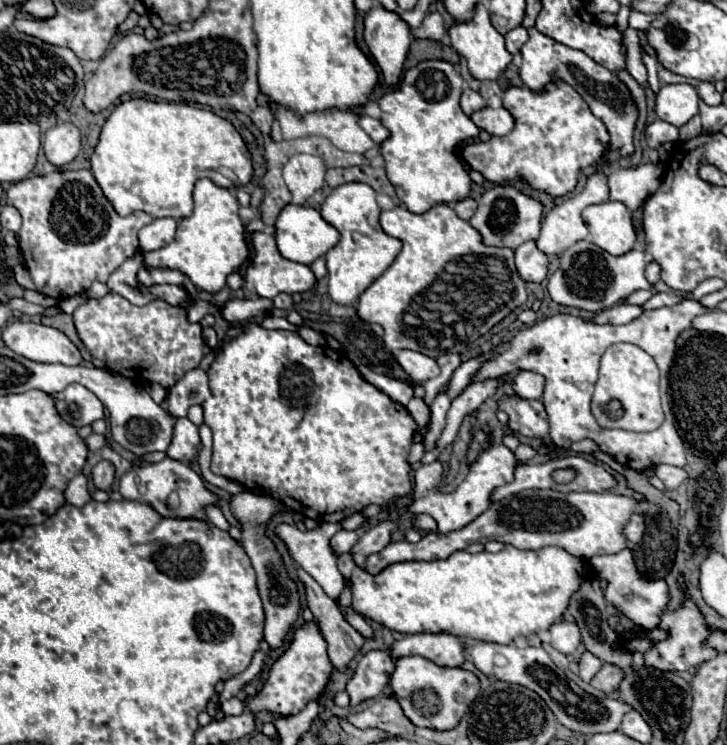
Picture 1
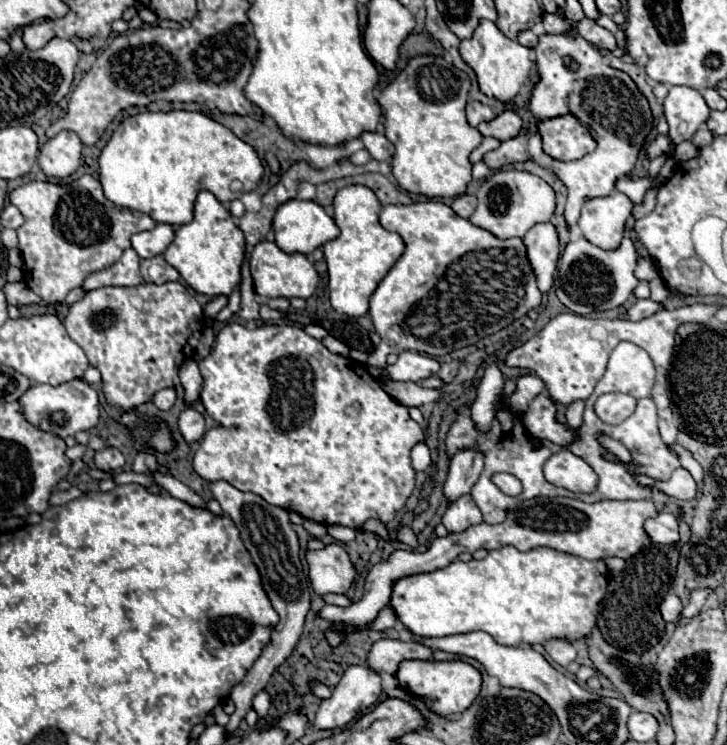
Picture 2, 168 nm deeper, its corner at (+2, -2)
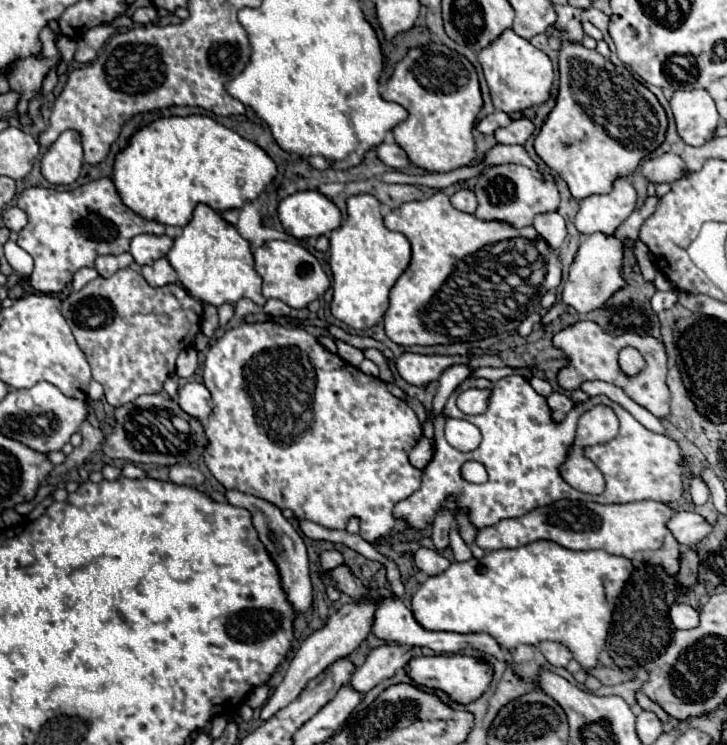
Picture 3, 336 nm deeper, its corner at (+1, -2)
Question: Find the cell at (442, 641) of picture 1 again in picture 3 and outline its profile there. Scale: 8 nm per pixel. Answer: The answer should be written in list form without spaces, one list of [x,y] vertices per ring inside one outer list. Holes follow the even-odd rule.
[[[380,645],[372,649],[364,665],[354,671],[350,685],[360,693],[368,693],[380,681],[390,679],[398,669],[406,667],[412,657],[414,649],[408,645]]]

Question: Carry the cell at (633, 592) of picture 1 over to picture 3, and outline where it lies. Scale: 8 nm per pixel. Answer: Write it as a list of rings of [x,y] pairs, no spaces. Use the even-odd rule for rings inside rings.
[[[676,601],[670,607],[670,619],[676,629],[692,629],[698,625],[698,611],[694,611],[690,605]]]

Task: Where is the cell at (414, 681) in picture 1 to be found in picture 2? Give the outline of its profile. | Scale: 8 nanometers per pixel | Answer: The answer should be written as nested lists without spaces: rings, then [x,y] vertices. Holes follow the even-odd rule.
[[[403,661],[397,671],[397,679],[403,687],[413,691],[419,697],[431,697],[435,701],[433,709],[439,715],[449,715],[449,713],[461,713],[465,711],[475,697],[481,691],[481,673],[473,665],[465,661]]]

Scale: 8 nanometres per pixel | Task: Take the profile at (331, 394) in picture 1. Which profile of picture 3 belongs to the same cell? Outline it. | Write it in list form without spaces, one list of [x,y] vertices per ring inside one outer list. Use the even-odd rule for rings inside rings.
[[[274,321],[266,323],[252,323],[252,325],[240,325],[234,329],[228,329],[218,341],[214,341],[206,353],[204,359],[204,385],[210,389],[214,409],[210,417],[204,423],[204,435],[208,443],[204,445],[204,463],[210,469],[210,473],[218,479],[220,485],[226,489],[238,489],[242,493],[266,499],[280,509],[290,509],[298,519],[308,519],[314,523],[320,523],[328,529],[346,529],[348,521],[352,517],[360,519],[360,537],[368,543],[374,543],[378,537],[386,535],[394,527],[394,505],[408,495],[412,495],[420,487],[422,471],[412,467],[408,463],[408,453],[416,445],[416,441],[422,437],[422,425],[416,417],[416,413],[408,407],[408,403],[394,397],[386,383],[378,377],[370,377],[362,373],[358,367],[346,363],[336,353],[330,353],[324,349],[316,337],[306,333],[300,327],[290,325],[276,325]]]

